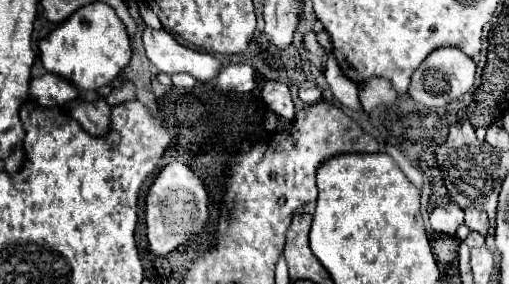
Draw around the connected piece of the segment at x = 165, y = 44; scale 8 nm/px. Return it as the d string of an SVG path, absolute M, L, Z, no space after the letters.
M142 29L142 43L146 49L148 59L158 67L158 71L174 75L180 71L186 71L194 75L200 81L212 79L218 69L220 61L212 57L210 53L192 51L184 45L180 45L168 31L164 29Z

